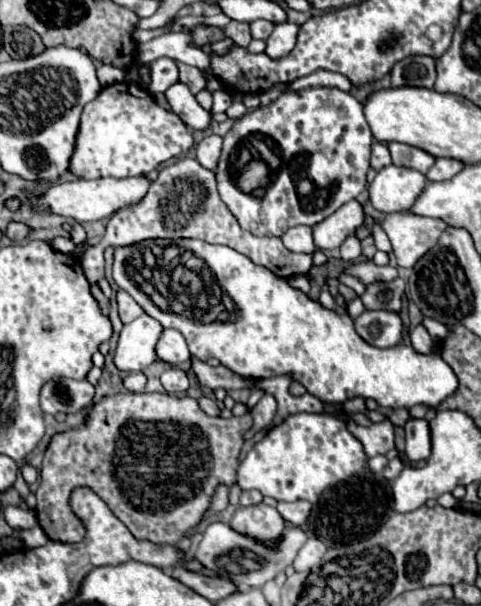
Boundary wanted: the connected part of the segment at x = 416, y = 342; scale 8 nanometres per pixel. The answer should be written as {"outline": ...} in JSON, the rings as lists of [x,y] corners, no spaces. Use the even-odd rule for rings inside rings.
{"outline":[[[417,325],[411,331],[411,345],[417,353],[433,353],[433,349],[435,349],[435,341],[431,339],[431,335],[427,333],[427,329],[423,325]]]}

